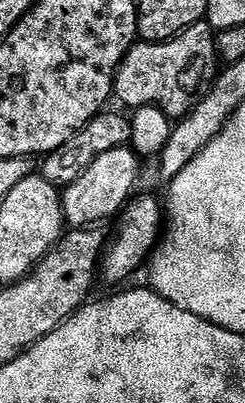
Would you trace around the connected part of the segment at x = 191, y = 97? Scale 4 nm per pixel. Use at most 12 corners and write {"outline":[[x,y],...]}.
{"outline":[[202,20],[132,45],[113,93],[179,121],[220,65]]}

